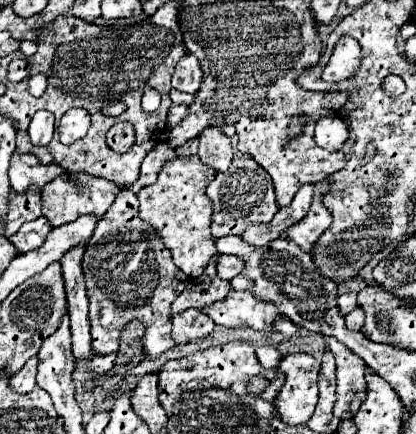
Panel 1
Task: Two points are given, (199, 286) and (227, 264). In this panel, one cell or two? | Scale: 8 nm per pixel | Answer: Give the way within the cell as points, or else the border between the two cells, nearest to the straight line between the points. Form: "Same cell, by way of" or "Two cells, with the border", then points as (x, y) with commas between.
Two cells, with the border (221, 254), (216, 265), (218, 277), (221, 277), (223, 280), (228, 280), (230, 282)

